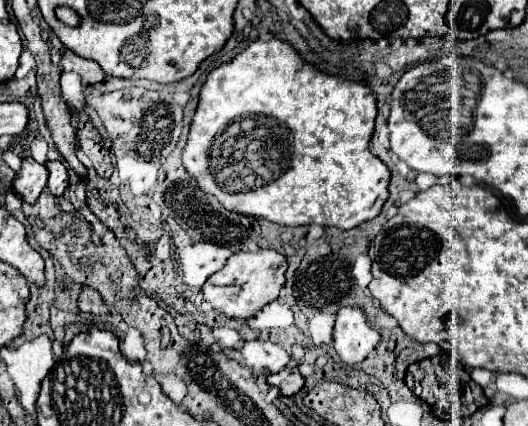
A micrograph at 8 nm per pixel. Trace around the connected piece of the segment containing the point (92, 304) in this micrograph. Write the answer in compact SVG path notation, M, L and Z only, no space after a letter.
M84 286L82 292L80 292L80 298L78 298L78 306L82 312L88 312L88 314L108 314L108 306L104 304L104 300L100 298L100 294L96 290L92 290L90 286Z

